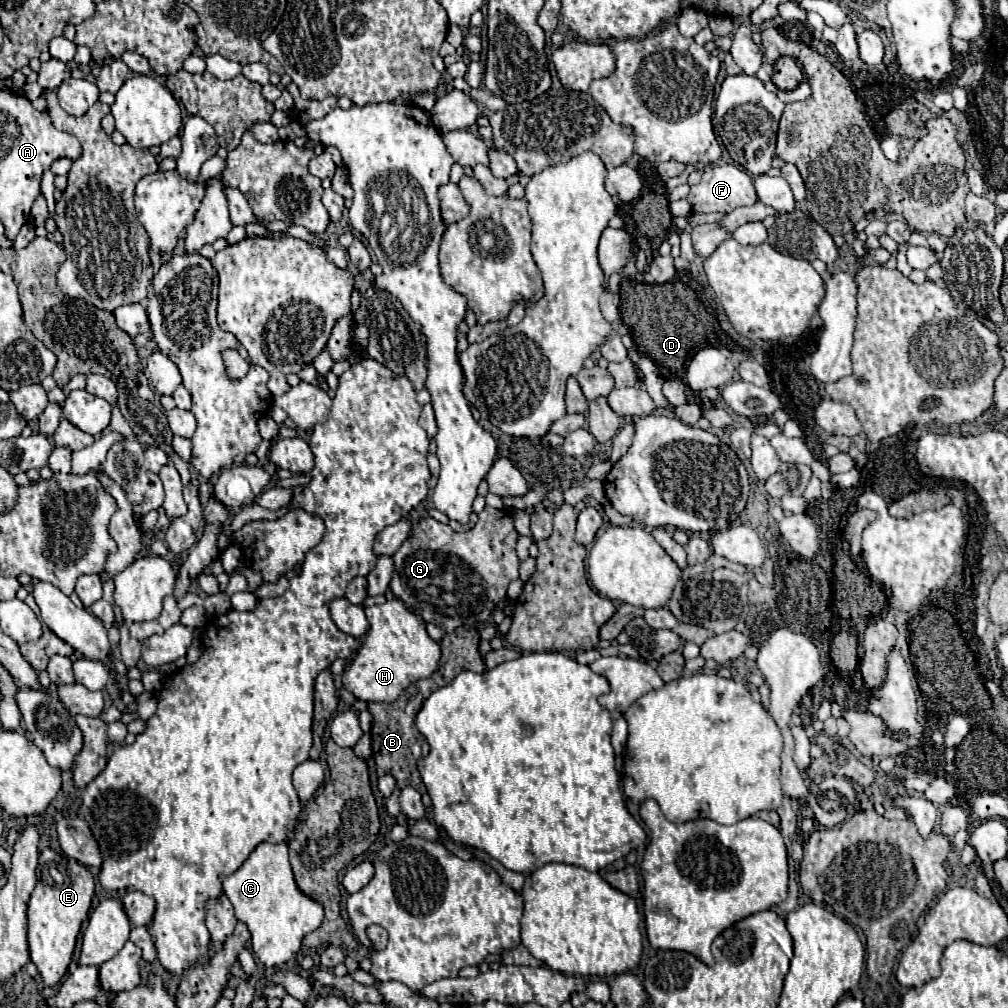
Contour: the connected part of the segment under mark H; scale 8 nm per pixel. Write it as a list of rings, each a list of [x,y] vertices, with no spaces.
[[[390,598],[376,606],[366,606],[364,612],[370,622],[370,630],[366,632],[350,668],[344,672],[342,682],[346,690],[364,702],[390,704],[412,682],[430,678],[436,672],[440,662],[440,644],[428,636],[424,620],[416,612],[410,612],[410,608],[406,608],[406,604],[398,598]]]

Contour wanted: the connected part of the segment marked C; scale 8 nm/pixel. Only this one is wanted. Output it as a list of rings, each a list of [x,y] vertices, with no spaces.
[[[262,842],[234,874],[220,876],[220,880],[224,894],[234,906],[236,920],[244,922],[252,934],[252,952],[266,968],[278,968],[296,958],[302,938],[324,920],[322,904],[310,900],[304,892],[298,892],[298,884],[294,884],[286,842]]]

